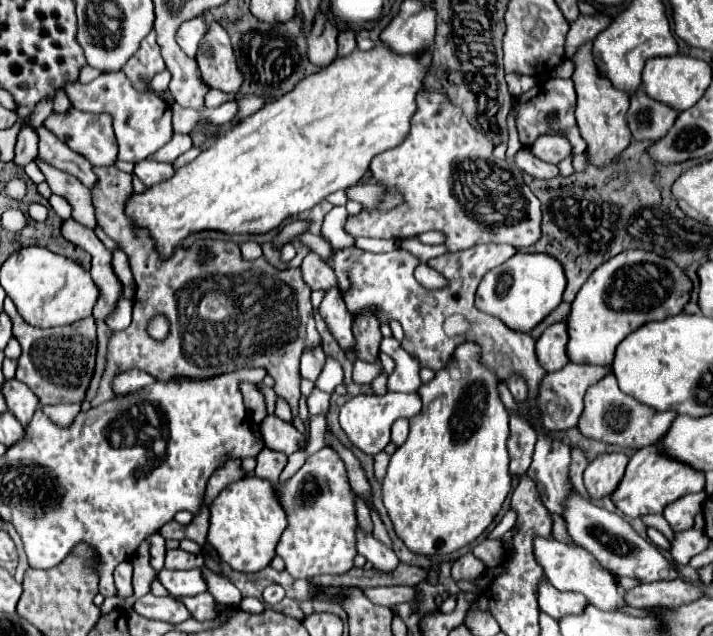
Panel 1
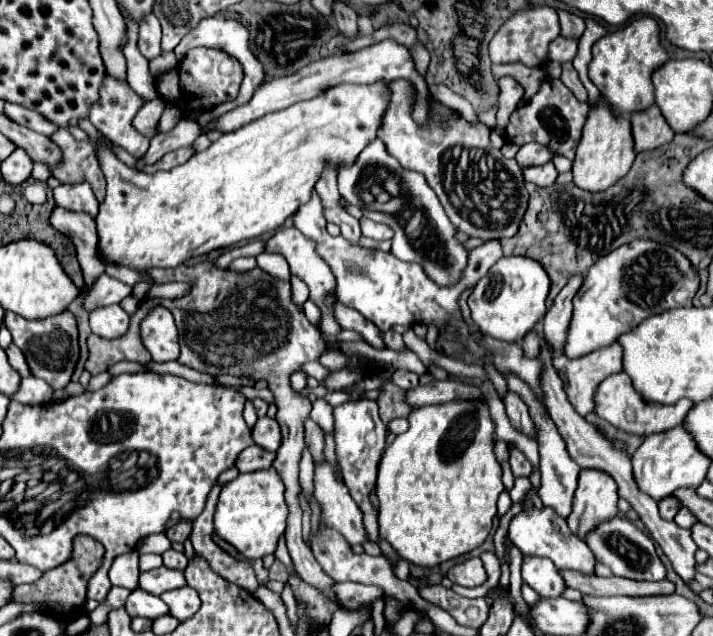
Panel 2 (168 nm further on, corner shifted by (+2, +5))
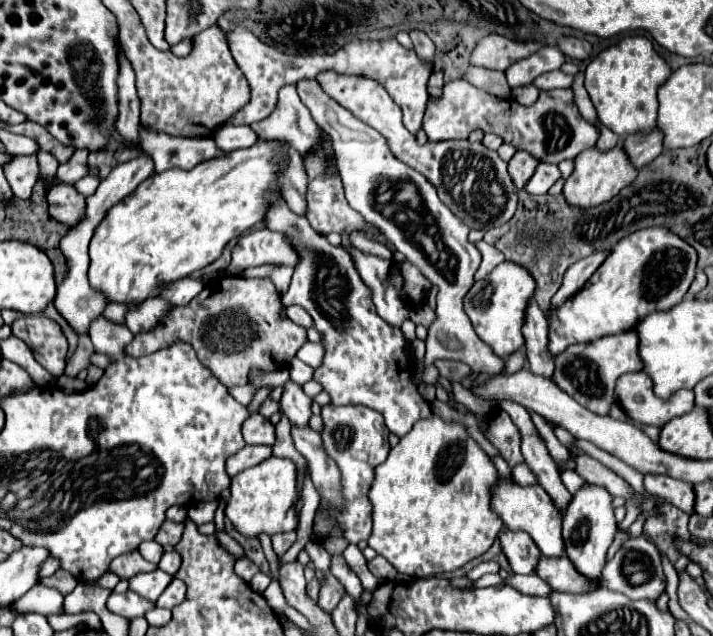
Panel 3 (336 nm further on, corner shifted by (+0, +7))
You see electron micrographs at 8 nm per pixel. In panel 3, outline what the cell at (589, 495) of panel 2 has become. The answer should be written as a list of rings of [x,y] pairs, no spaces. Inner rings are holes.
[[[585,485],[579,489],[579,493],[573,495],[573,501],[569,503],[565,515],[563,515],[563,541],[565,541],[565,555],[575,565],[577,573],[585,575],[589,581],[599,581],[601,571],[605,567],[607,549],[613,543],[613,537],[617,533],[615,515],[611,507],[611,493],[597,485]]]

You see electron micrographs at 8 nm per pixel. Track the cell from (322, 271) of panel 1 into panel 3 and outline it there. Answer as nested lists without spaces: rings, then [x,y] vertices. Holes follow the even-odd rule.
[[[291,305],[291,307],[287,309],[287,317],[289,317],[293,323],[303,325],[303,329],[311,329],[311,327],[313,327],[313,321],[311,321],[309,313],[307,313],[305,309],[297,307],[297,305]]]

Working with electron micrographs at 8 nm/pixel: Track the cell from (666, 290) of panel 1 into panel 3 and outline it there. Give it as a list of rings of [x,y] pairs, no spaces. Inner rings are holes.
[[[639,229],[623,237],[593,273],[593,277],[565,305],[549,315],[549,353],[557,355],[573,343],[617,335],[639,325],[645,315],[669,311],[687,293],[695,279],[697,251],[669,229]]]

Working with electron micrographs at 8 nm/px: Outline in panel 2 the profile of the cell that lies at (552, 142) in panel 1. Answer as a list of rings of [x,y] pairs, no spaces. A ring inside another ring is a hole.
[[[527,143],[519,149],[519,153],[515,155],[517,163],[521,167],[529,167],[529,165],[543,165],[547,161],[553,159],[553,153],[549,147],[543,147],[539,143]]]

